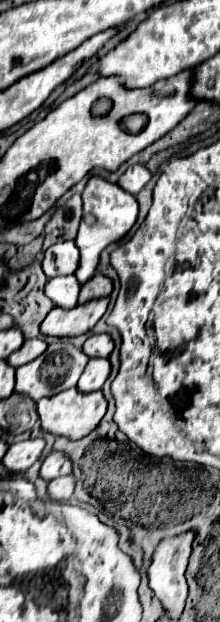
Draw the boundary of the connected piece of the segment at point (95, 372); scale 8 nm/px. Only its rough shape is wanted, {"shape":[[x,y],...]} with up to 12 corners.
{"shape":[[89,359],[77,383],[83,393],[99,391],[111,371],[109,359]]}

